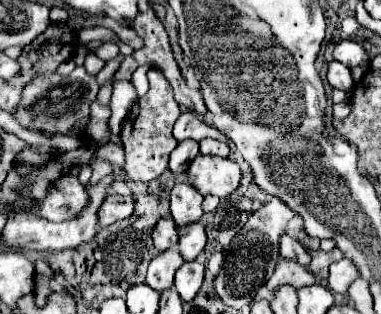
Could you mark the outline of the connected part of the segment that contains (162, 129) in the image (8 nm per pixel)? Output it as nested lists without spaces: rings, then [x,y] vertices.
[[[156,68],[148,70],[148,80],[150,80],[148,94],[132,106],[130,116],[126,116],[126,120],[122,122],[122,132],[120,132],[126,150],[126,172],[130,180],[140,180],[140,182],[150,182],[158,178],[168,168],[168,156],[178,144],[176,138],[172,136],[172,126],[180,116],[180,108],[172,96],[170,84]]]

